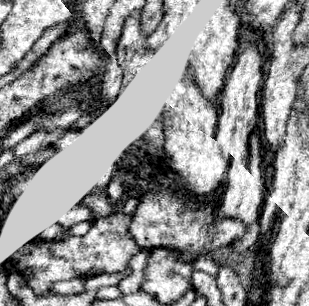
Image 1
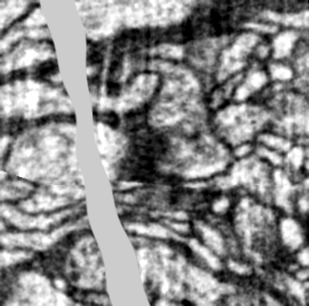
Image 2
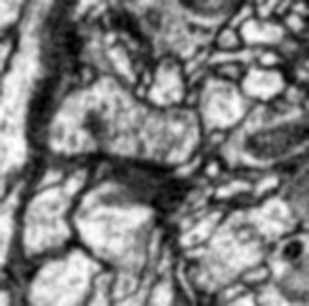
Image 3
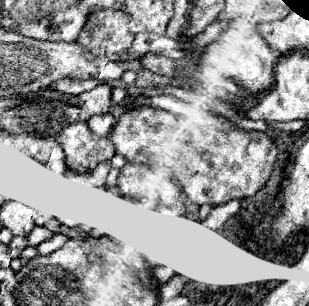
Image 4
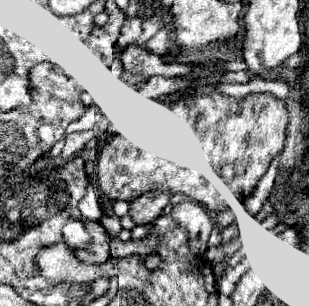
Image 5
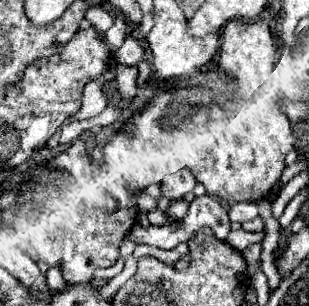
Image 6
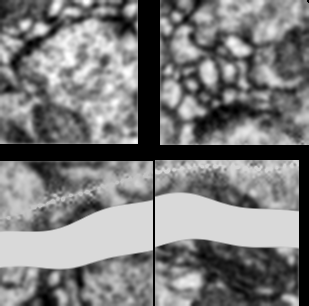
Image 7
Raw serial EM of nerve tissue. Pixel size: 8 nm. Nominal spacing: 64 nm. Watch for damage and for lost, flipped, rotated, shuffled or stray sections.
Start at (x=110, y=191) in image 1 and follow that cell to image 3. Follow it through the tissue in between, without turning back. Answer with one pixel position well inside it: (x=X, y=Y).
(x=211, y=168)

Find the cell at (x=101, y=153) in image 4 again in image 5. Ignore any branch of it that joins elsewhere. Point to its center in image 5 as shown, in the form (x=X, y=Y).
(x=75, y=234)

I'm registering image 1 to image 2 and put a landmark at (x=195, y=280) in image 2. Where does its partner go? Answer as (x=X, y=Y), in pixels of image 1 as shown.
(x=22, y=103)

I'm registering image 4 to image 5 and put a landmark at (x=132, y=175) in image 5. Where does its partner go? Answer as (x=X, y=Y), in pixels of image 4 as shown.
(x=153, y=137)

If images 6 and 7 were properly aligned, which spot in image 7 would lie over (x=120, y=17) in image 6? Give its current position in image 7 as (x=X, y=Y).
(x=54, y=279)

